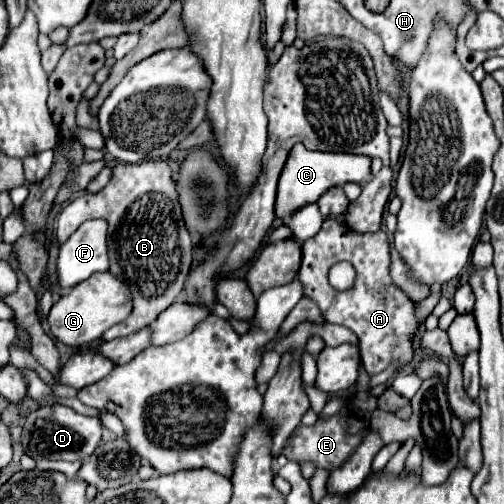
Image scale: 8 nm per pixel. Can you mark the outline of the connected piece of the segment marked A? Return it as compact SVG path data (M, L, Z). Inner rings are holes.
M328 218L314 240L302 242L302 264L296 274L304 286L304 298L318 304L324 318L332 324L350 328L360 340L360 356L370 376L380 374L394 358L400 360L400 368L406 366L412 352L412 332L416 330L414 302L392 284L388 276L388 238L386 232L354 232L344 220ZM338 262L350 262L356 270L356 280L348 290L336 290L328 282L330 266Z

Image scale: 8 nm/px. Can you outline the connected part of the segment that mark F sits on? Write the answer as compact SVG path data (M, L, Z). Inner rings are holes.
M88 220L84 222L62 246L60 246L60 256L58 256L58 284L62 288L72 288L84 280L88 280L96 272L106 272L110 268L110 258L108 258L108 242L106 242L106 232L108 224L106 220Z

